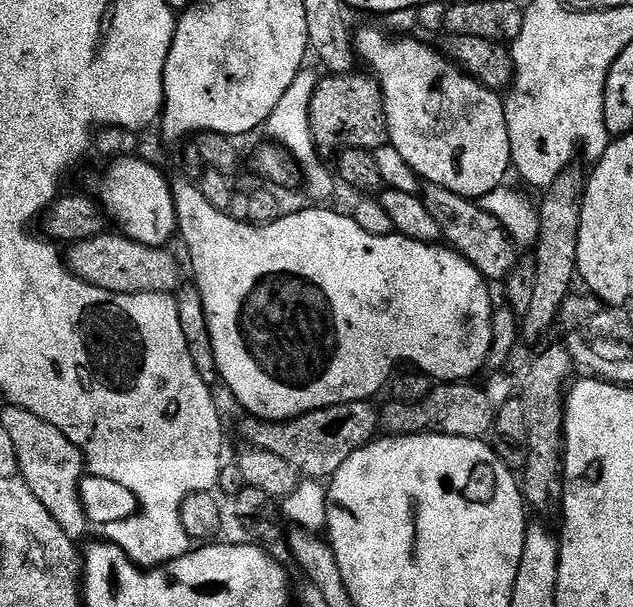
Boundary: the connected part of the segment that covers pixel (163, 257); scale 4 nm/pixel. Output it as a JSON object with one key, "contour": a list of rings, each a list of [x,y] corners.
{"contour":[[[106,233],[94,239],[82,239],[72,244],[73,259],[82,267],[80,270],[98,287],[106,287],[108,291],[120,295],[155,293],[168,296],[173,293],[181,283],[181,263],[169,249],[152,247],[128,239],[124,233],[116,234]]]}

